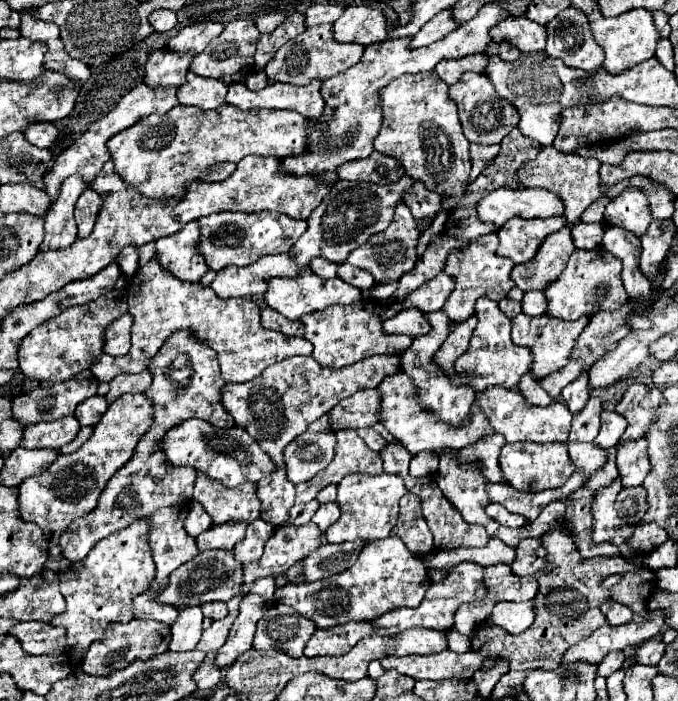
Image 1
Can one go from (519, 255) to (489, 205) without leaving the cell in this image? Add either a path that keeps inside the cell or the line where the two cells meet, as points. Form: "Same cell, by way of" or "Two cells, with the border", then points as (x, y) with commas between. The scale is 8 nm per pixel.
Two cells, with the border (497, 229), (500, 229), (508, 220), (510, 220), (510, 218), (513, 217), (549, 218), (550, 216), (563, 215)

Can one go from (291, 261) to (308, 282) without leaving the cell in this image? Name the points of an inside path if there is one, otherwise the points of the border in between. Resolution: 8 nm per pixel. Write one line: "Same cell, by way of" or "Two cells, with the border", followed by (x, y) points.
Two cells, with the border (263, 298), (267, 292), (268, 280), (270, 278), (295, 278), (303, 273), (307, 267), (310, 267)

